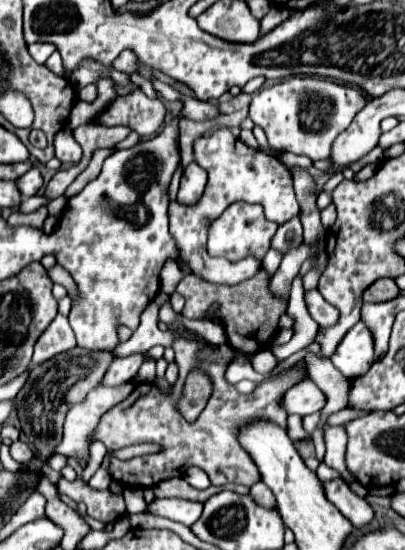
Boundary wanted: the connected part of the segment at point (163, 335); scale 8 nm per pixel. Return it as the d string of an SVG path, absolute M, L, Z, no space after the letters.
M142 316L142 322L138 326L138 330L132 334L130 340L120 342L114 348L116 358L120 356L128 356L132 352L148 352L152 346L164 346L165 348L172 346L172 332L170 330L160 330L158 328L158 318L156 316Z

